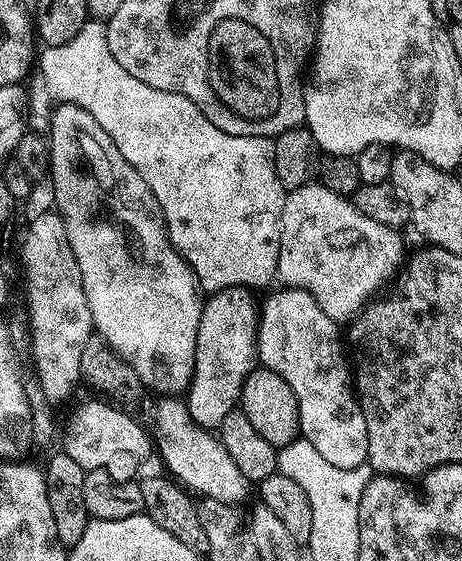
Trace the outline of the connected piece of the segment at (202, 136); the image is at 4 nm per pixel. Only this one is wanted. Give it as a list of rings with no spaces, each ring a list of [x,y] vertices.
[[[87,20],[86,25],[80,27],[76,39],[64,43],[60,47],[45,46],[40,53],[40,65],[41,61],[42,81],[46,84],[47,91],[55,97],[55,102],[78,105],[81,109],[86,109],[88,115],[92,115],[92,119],[96,119],[96,123],[100,123],[100,127],[104,127],[104,131],[108,131],[112,143],[116,143],[116,151],[120,151],[120,155],[124,155],[124,159],[128,159],[128,163],[132,163],[132,167],[136,167],[136,171],[140,171],[144,183],[148,183],[152,195],[156,195],[156,199],[160,203],[171,243],[177,247],[179,255],[189,263],[190,269],[194,273],[194,278],[198,280],[203,294],[218,293],[222,289],[236,287],[237,285],[245,285],[247,287],[266,285],[270,280],[273,282],[277,278],[278,260],[280,259],[282,208],[286,202],[287,190],[283,189],[280,179],[276,175],[274,142],[271,138],[228,135],[224,131],[220,131],[220,127],[216,127],[210,122],[196,107],[196,103],[192,103],[184,95],[169,93],[168,91],[156,91],[156,87],[148,87],[148,83],[140,83],[140,79],[134,78],[133,75],[128,75],[128,71],[124,71],[124,67],[120,67],[120,63],[116,63],[116,59],[112,59],[112,51],[108,51],[106,26],[101,20]]]

